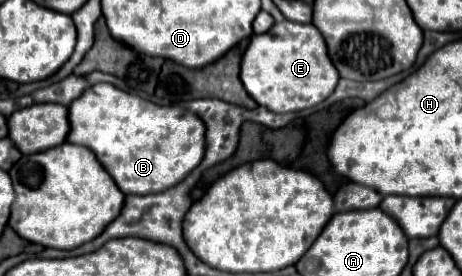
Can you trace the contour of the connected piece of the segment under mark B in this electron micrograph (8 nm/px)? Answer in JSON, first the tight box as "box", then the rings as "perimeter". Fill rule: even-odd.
{"box":[69,83,205,193],"perimeter":[[[109,83],[89,87],[69,105],[69,143],[89,147],[119,189],[129,193],[157,193],[181,183],[205,155],[205,123],[199,115],[177,107],[157,105],[125,93]]]}

